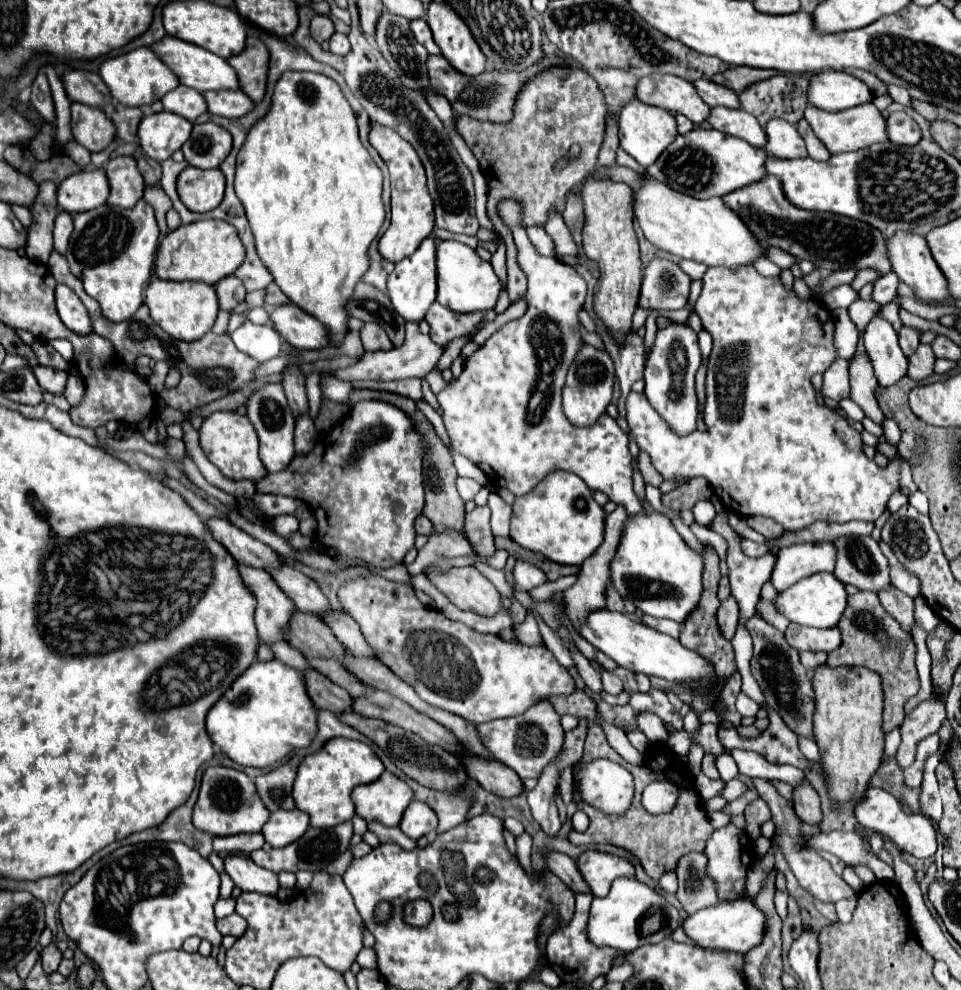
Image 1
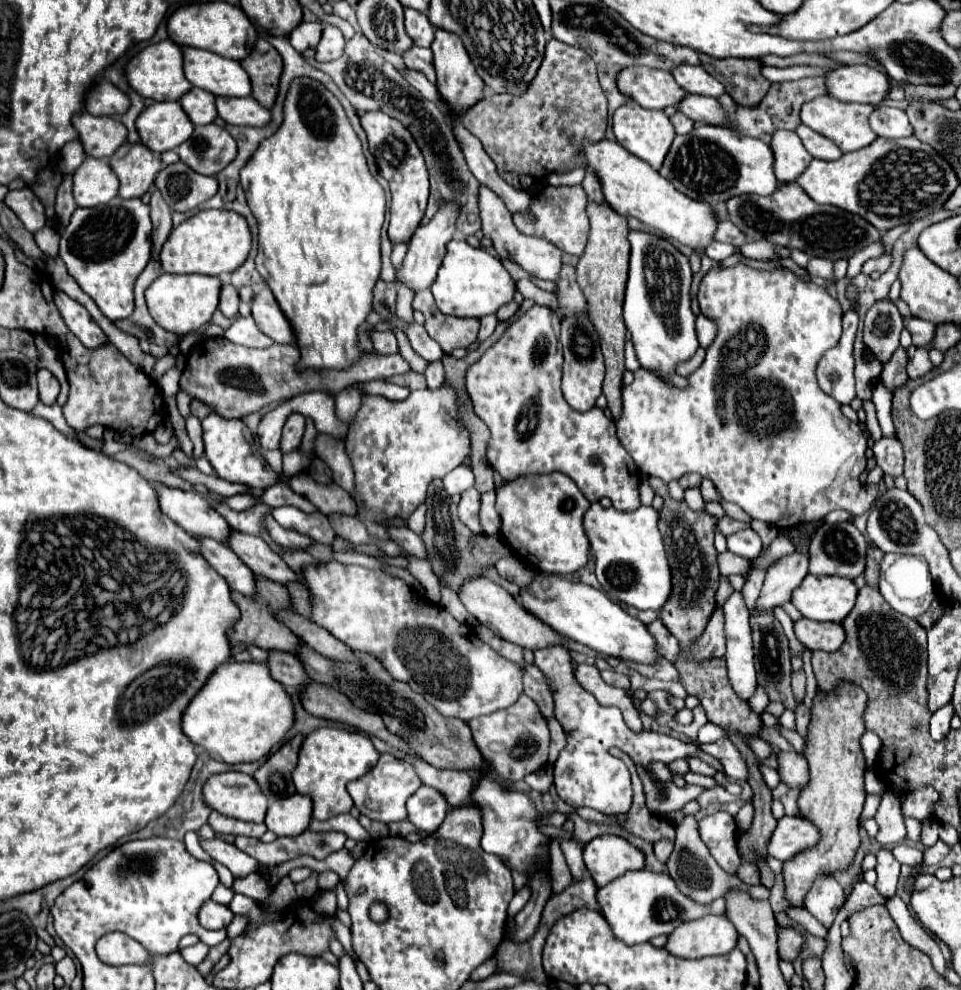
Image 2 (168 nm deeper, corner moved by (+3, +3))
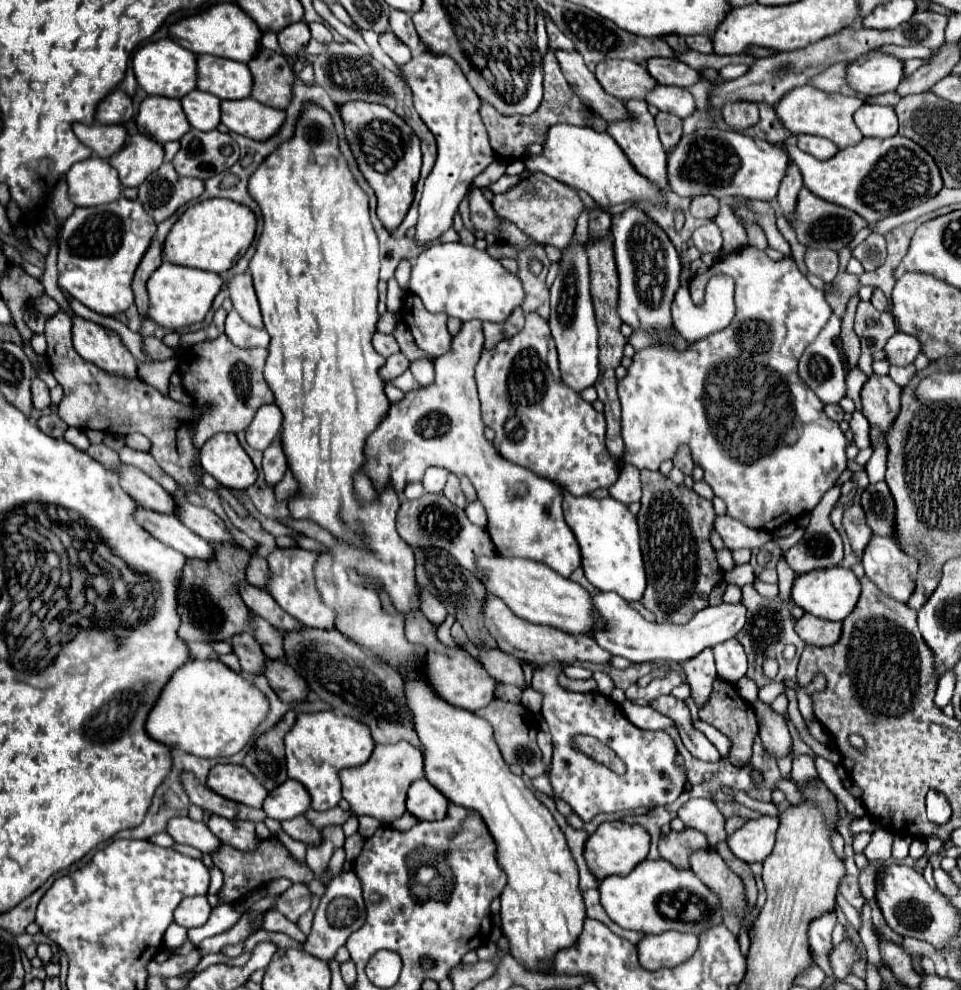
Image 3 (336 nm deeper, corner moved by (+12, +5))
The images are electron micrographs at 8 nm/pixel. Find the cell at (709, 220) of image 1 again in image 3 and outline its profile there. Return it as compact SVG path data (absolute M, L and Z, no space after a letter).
M558 123L550 127L548 139L544 143L542 157L528 157L524 163L534 173L546 173L560 183L586 191L598 205L614 207L634 199L644 199L656 207L666 205L664 189L656 187L650 179L644 179L636 169L632 169L620 145L608 133L598 133L590 127L576 127L568 123Z

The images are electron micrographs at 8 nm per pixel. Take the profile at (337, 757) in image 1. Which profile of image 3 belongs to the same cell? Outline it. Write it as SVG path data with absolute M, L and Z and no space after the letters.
M334 711L302 713L296 719L290 735L286 735L286 767L288 777L300 781L312 797L314 811L328 811L338 805L340 795L340 769L362 765L374 751L374 741L364 723Z

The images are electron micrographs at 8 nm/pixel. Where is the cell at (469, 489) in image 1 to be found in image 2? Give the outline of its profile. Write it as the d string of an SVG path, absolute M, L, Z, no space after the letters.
M465 465L449 471L449 473L443 477L443 487L445 487L445 491L447 491L449 495L459 495L459 493L463 493L465 489L473 487L473 483L475 483L473 473L471 473L471 469L465 467Z

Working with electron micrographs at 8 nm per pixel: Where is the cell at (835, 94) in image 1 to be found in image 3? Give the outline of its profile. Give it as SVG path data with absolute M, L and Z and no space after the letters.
M876 51L860 55L860 59L850 61L846 67L848 87L866 97L896 91L902 75L904 65L898 59Z

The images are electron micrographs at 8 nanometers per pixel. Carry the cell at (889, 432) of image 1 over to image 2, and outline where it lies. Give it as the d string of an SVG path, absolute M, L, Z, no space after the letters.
M881 439L873 445L877 467L883 469L887 475L897 477L903 473L903 449L899 439Z

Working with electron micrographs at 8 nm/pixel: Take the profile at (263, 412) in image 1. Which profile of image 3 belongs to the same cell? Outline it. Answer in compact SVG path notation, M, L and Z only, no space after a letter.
M276 403L262 405L256 411L250 427L246 429L246 441L252 449L264 451L280 435L280 427L282 427L282 411L276 407Z

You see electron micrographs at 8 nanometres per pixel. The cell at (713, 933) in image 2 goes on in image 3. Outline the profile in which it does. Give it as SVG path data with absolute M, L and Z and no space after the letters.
M664 931L660 935L646 935L638 947L640 965L656 971L662 967L676 967L690 959L698 949L700 937L680 931Z

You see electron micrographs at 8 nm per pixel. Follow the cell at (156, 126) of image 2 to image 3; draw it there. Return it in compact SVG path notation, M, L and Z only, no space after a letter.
M146 97L136 115L136 127L140 133L156 139L156 143L178 141L190 131L180 99L168 97Z

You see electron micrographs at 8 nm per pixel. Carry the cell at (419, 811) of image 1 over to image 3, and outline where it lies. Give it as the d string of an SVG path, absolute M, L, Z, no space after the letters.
M418 779L408 789L408 799L406 799L408 813L420 821L444 819L448 803L450 801L428 779Z

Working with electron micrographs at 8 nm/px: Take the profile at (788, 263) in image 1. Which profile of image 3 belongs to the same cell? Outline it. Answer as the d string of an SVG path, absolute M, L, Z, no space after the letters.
M714 221L698 227L692 235L692 241L702 253L714 253L714 251L722 249L722 235Z

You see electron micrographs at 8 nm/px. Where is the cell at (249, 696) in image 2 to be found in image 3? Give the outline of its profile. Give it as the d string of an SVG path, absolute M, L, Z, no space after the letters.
M188 661L182 665L168 685L164 687L160 701L152 709L146 731L152 739L166 743L172 749L184 749L186 753L192 753L196 757L216 759L216 757L232 757L238 751L246 747L246 743L256 733L256 727L268 717L270 703L268 697L246 677L244 673L236 673L230 667L226 667L222 661Z

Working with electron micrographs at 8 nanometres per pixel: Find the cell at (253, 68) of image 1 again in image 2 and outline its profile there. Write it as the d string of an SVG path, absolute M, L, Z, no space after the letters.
M257 39L257 45L245 61L241 61L243 69L251 77L251 87L253 87L253 97L265 105L267 109L273 107L279 91L279 79L283 73L283 59L277 53L277 49L267 43L265 39Z

